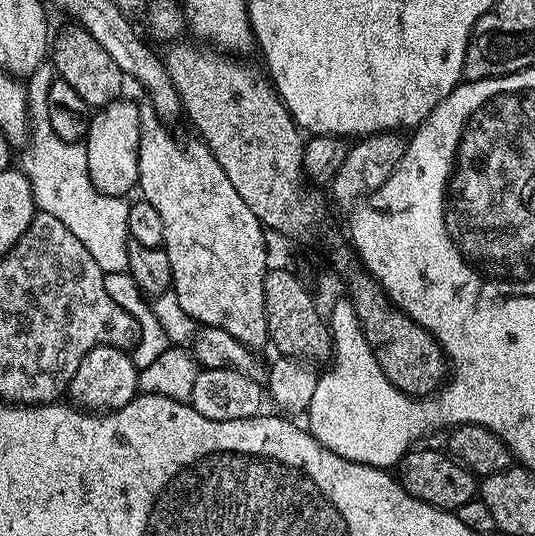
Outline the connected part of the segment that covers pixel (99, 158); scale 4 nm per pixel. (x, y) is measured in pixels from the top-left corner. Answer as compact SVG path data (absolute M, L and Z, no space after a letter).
M118 98L105 108L98 108L92 113L89 132L83 141L87 154L87 170L94 186L103 194L124 197L127 192L137 188L139 178L139 146L140 146L140 110L136 103Z

